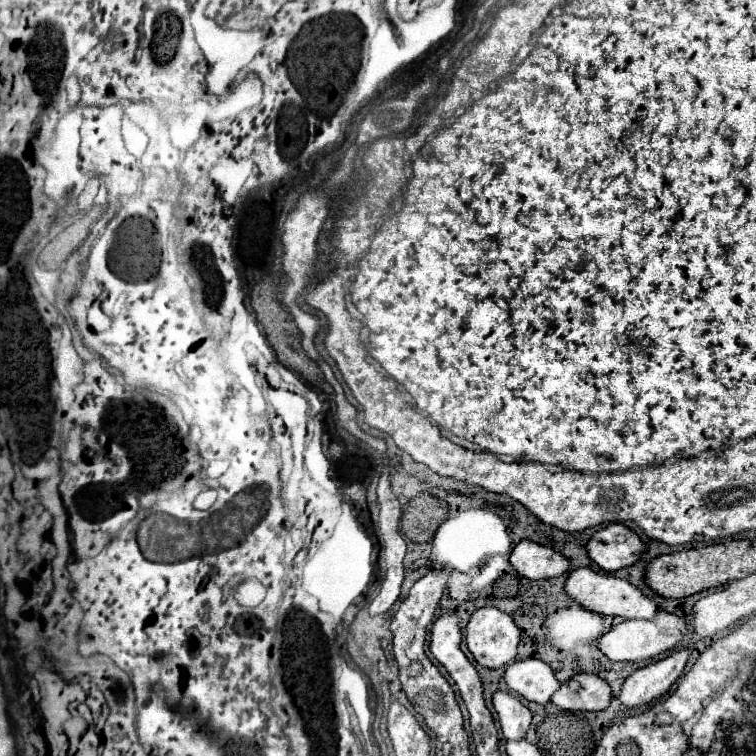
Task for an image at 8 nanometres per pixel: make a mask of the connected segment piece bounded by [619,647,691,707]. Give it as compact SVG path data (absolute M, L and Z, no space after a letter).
M683 647L673 651L669 657L657 659L647 667L641 667L635 673L631 673L621 687L621 693L619 693L621 703L627 707L637 707L667 693L683 673L689 655L691 655L691 649Z

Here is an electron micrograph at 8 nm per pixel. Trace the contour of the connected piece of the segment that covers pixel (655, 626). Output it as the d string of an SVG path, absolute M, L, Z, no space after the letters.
M657 611L653 619L643 621L643 619L633 619L633 621L623 621L611 631L607 631L603 637L597 639L597 647L611 659L611 661L641 661L641 659L651 659L661 655L667 649L673 649L679 645L681 637L687 633L687 627L681 617L667 613L667 611Z

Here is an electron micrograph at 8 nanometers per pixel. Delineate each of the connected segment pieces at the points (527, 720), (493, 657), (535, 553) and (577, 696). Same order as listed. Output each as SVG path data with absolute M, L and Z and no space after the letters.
M497 691L493 695L493 707L497 711L505 739L523 739L531 725L531 711L517 697L505 691Z
M481 607L471 615L465 629L467 647L479 665L497 669L515 659L521 631L511 615L495 607Z
M523 539L513 547L509 563L521 577L533 579L533 581L559 577L569 569L569 559L529 539Z
M579 673L573 677L581 687L571 691L567 683L551 697L551 701L565 711L603 711L611 701L611 687L597 675Z

